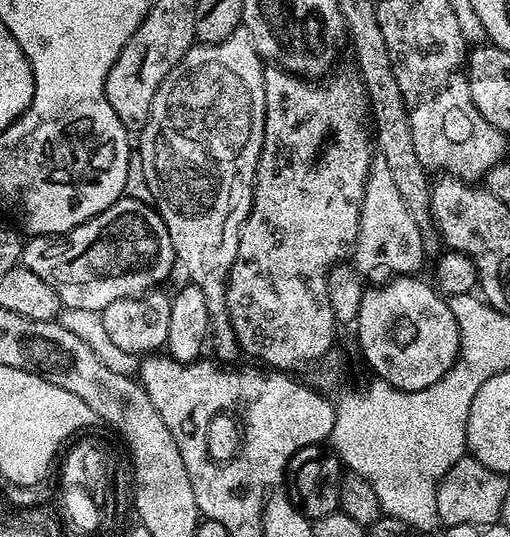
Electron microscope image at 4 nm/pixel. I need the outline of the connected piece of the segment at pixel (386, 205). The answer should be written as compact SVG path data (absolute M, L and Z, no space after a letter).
M373 158L368 170L366 193L360 206L360 232L354 248L354 266L361 276L372 285L387 283L393 277L415 276L424 263L426 252L419 227L414 223L410 210L402 202L398 188L386 169L386 161Z

